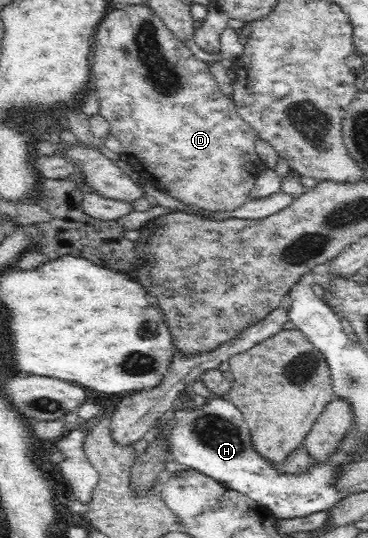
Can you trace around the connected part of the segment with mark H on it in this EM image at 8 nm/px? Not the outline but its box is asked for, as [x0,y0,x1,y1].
[154,394,343,519]

